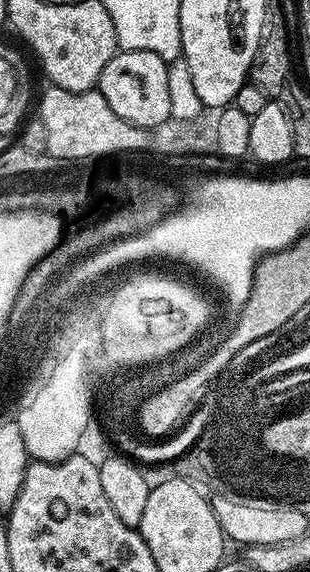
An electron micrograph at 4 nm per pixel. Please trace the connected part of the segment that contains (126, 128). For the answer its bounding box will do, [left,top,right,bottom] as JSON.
[38,86,151,162]

